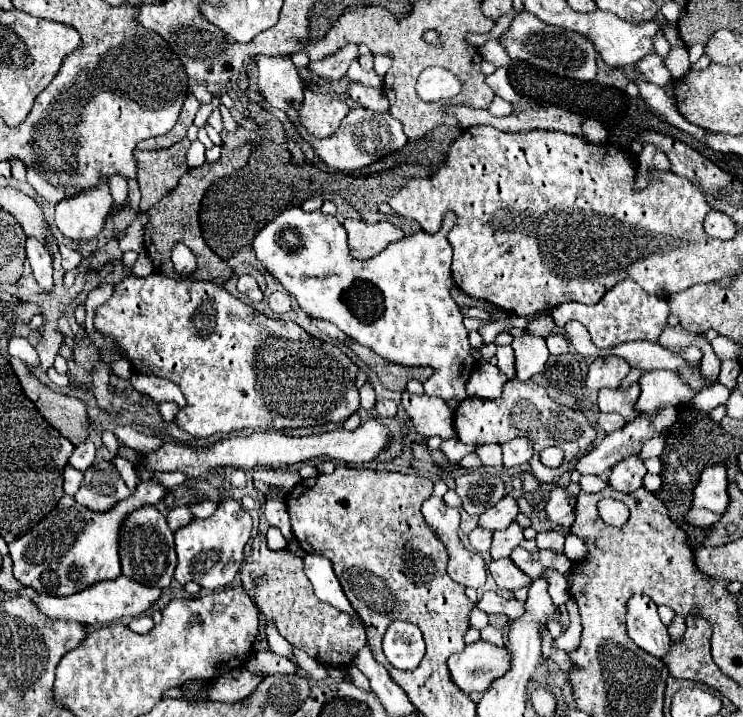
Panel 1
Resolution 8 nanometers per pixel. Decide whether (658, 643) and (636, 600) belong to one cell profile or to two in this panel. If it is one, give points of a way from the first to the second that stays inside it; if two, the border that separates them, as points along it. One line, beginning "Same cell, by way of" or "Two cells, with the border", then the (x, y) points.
Same cell, by way of (659, 642), (648, 617)

